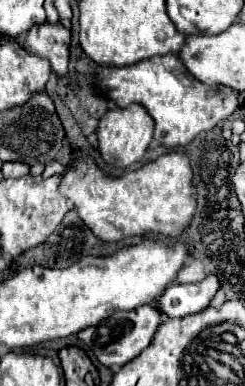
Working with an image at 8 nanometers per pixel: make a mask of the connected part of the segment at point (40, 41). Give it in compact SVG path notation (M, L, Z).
M41 24L33 26L27 34L25 48L37 56L43 56L51 62L51 68L65 76L69 72L69 40L71 30L61 24Z

